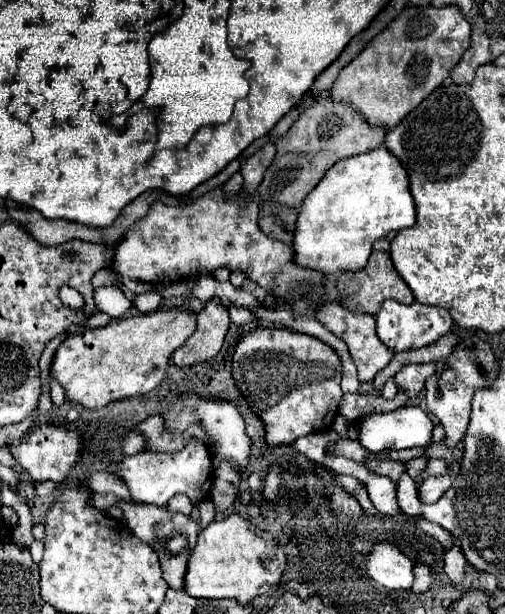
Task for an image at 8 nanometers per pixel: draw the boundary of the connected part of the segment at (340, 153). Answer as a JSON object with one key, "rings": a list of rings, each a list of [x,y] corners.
{"rings":[[[329,94],[321,96],[313,102],[313,106],[305,108],[289,132],[277,140],[275,160],[265,172],[265,178],[257,192],[265,202],[279,202],[299,208],[307,194],[321,182],[321,178],[335,162],[381,146],[385,134],[387,130],[381,126],[371,126],[347,102],[335,102]]]}

